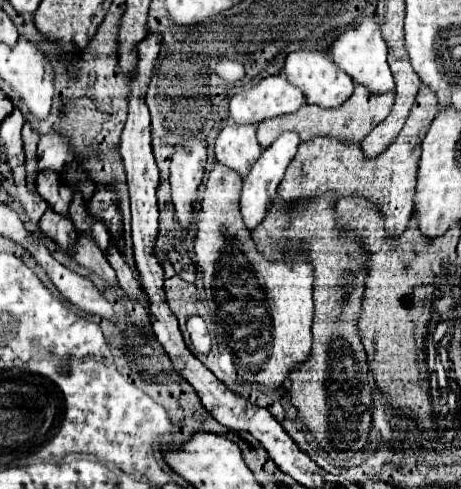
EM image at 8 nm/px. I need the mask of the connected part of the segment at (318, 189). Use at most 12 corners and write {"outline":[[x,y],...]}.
{"outline":[[421,87],[379,159],[331,137],[301,143],[277,191],[291,209],[357,195],[401,237],[413,213],[419,143],[439,113]]}

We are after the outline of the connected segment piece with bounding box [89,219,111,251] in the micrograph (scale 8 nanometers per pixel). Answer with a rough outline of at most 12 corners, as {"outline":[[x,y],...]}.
{"outline":[[91,219],[89,233],[103,251],[111,237],[99,219]]}

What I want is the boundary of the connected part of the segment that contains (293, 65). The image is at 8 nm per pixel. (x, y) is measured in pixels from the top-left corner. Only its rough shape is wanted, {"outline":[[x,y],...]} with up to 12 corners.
{"outline":[[299,49],[283,71],[307,103],[343,105],[355,85],[325,51]]}

